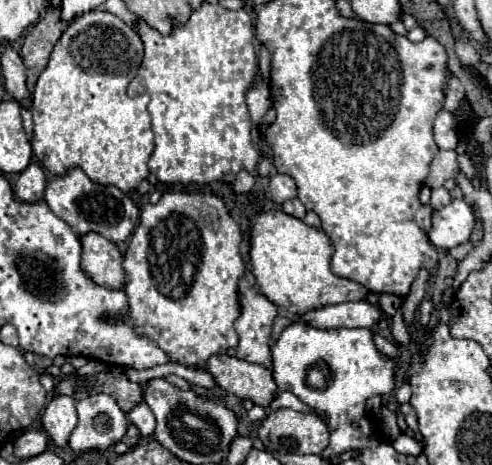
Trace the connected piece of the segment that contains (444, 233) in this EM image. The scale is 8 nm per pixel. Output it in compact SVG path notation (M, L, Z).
M454 200L432 214L432 228L428 238L436 248L452 250L470 240L474 224L476 214L472 206L464 200Z

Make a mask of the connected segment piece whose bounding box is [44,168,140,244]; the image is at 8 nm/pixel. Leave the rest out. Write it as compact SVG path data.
M72 168L66 176L58 176L56 180L52 180L46 186L44 198L52 212L64 222L68 222L68 226L78 236L86 232L98 232L106 240L116 244L124 242L132 234L140 216L136 204L124 192L120 192L116 186L102 186L92 182L80 168Z

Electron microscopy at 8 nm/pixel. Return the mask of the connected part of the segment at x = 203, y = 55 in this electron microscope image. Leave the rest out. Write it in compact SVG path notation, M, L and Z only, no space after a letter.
M202 2L200 10L192 12L190 20L172 34L162 36L146 22L138 20L138 34L144 42L144 58L138 76L130 82L128 94L140 96L148 94L148 114L152 118L154 130L154 152L150 156L148 168L166 184L208 184L214 180L234 182L240 170L254 172L260 162L260 152L252 144L252 118L246 108L246 92L252 86L252 76L256 74L256 52L254 52L254 28L252 18L246 10L228 10L220 4Z

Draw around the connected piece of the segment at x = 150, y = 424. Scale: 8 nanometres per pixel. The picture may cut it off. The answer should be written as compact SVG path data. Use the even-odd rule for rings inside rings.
M140 402L130 414L128 414L130 422L140 430L140 434L144 438L150 438L154 434L154 428L156 428L156 420L154 420L154 414L150 412L148 404Z

